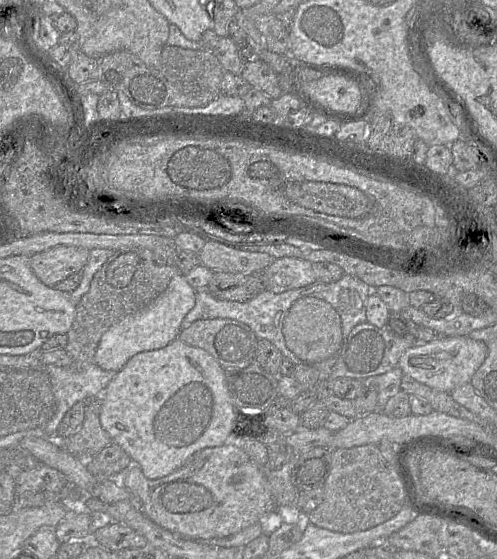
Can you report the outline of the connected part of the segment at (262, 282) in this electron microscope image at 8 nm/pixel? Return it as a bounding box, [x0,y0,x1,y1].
[208,268,267,302]

